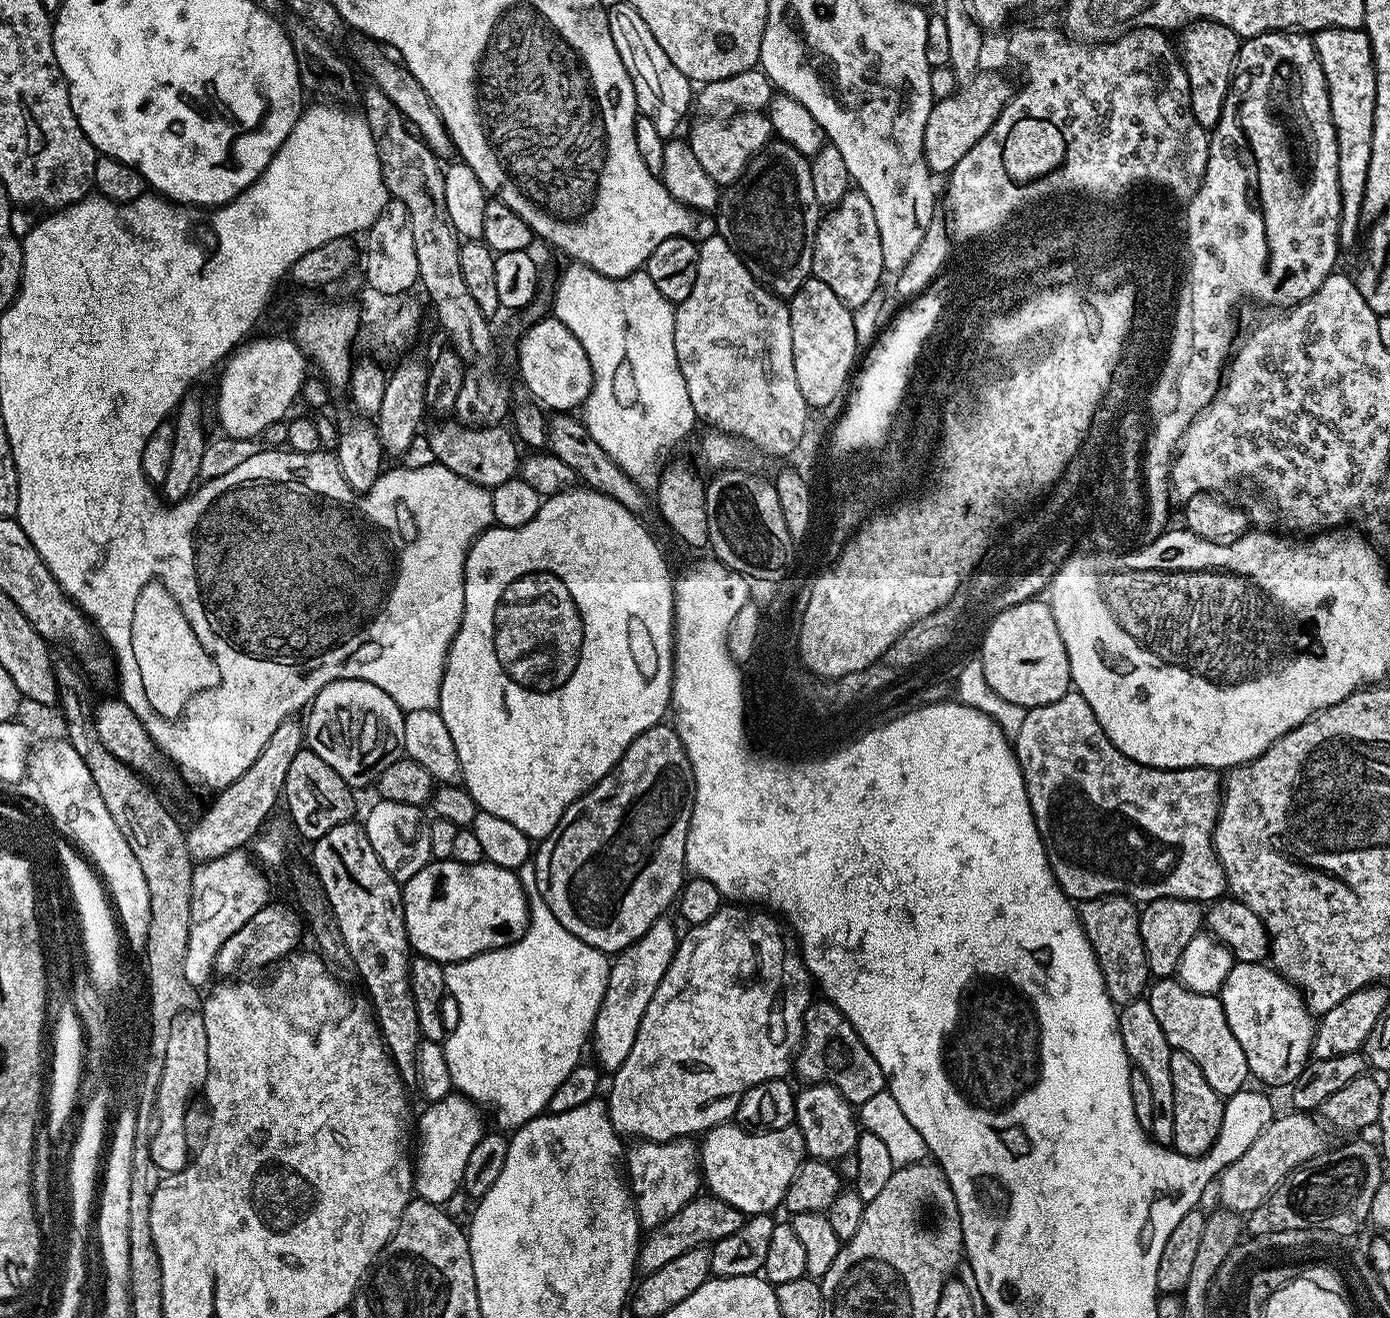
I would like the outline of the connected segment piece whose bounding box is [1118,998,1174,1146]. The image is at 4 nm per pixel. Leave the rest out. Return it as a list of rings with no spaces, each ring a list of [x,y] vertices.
[[[1147,999],[1123,1005],[1118,1015],[1129,1061],[1133,1069],[1146,1074],[1146,1082],[1150,1082],[1150,1095],[1154,1102],[1150,1135],[1158,1144],[1171,1145],[1174,1138],[1174,1082],[1170,1079],[1170,1058],[1174,1050],[1170,1042],[1166,1042],[1166,1034],[1162,1026],[1158,1026],[1158,1018],[1154,1018],[1154,1010],[1150,1010]]]

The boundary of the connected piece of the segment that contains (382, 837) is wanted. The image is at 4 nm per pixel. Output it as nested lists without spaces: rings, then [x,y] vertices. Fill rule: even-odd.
[[[377,799],[375,803],[368,817],[362,820],[362,827],[366,838],[370,838],[370,846],[374,846],[374,854],[378,854],[378,862],[386,866],[386,870],[397,882],[414,878],[414,874],[425,871],[433,863],[429,817],[424,816],[425,809],[382,799]]]

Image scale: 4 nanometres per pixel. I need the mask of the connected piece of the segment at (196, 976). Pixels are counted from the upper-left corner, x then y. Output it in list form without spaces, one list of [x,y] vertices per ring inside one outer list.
[[[239,850],[223,854],[201,863],[193,871],[190,942],[186,942],[186,982],[197,990],[203,989],[208,979],[213,979],[216,955],[218,950],[222,950],[226,938],[246,926],[246,922],[250,922],[250,918],[254,918],[254,914],[270,902],[265,869],[246,853]]]

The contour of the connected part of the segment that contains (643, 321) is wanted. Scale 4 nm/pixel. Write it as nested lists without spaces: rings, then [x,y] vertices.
[[[572,262],[567,266],[569,268],[556,284],[556,293],[550,296],[550,308],[555,319],[561,320],[566,330],[582,342],[582,350],[586,350],[590,358],[592,389],[582,405],[583,424],[594,441],[638,487],[655,489],[662,470],[660,455],[679,440],[686,439],[692,427],[698,424],[694,406],[690,406],[686,378],[682,378],[678,354],[674,350],[675,307],[658,294],[658,286],[650,282],[647,271],[632,272],[622,278],[606,278],[583,264]]]

